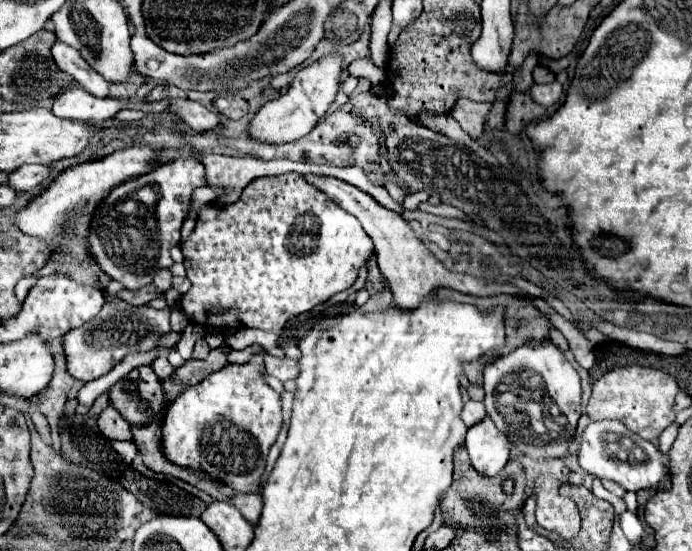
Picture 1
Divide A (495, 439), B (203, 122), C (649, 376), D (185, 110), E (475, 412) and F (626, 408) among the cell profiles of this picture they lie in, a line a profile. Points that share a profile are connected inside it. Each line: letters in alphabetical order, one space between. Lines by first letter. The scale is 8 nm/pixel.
A
B D
C F
E

